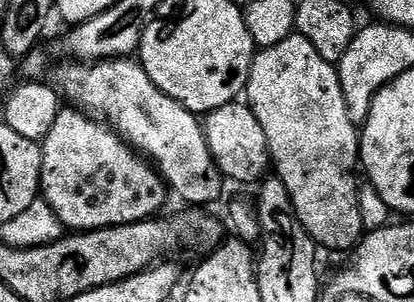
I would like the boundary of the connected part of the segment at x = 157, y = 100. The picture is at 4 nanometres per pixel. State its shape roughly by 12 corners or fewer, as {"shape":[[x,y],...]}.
{"shape":[[138,60],[67,64],[74,108],[146,157],[168,190],[211,207],[225,178],[200,118]]}

